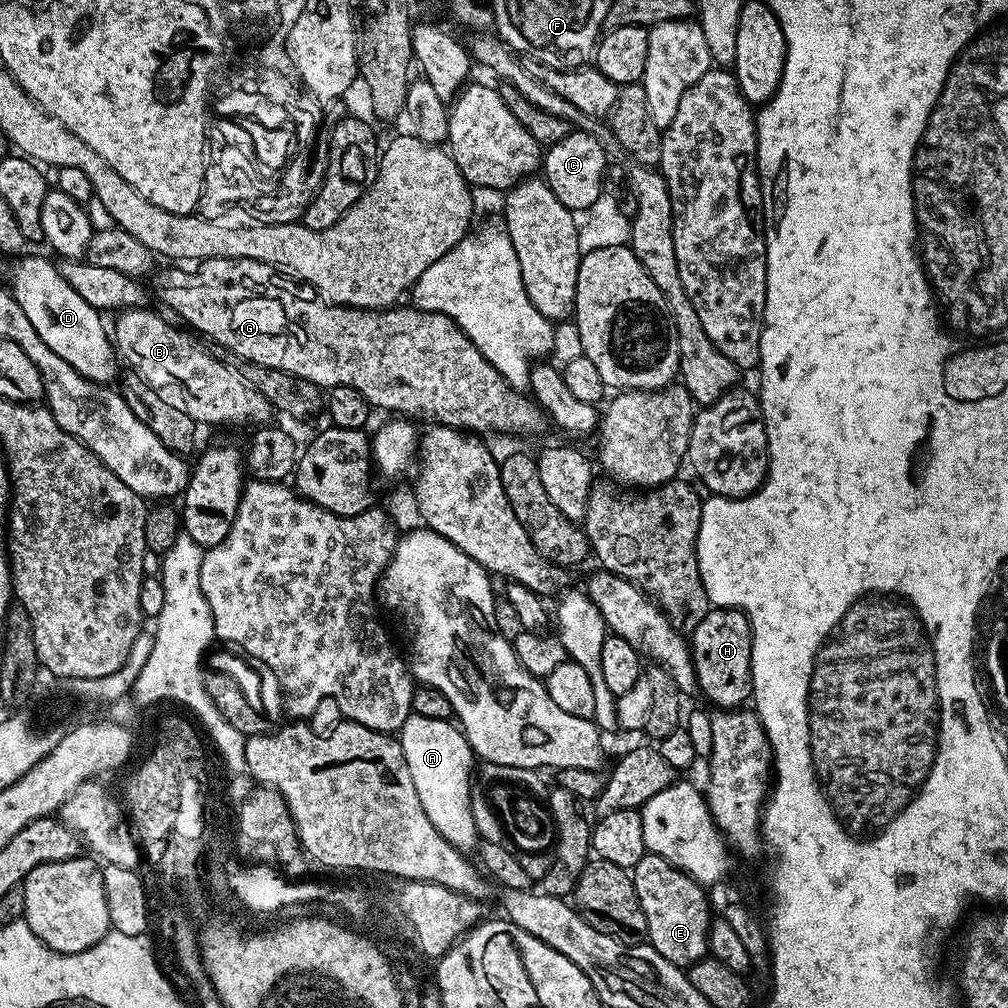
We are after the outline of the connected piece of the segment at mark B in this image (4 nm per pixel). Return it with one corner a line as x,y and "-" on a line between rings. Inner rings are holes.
148,306
125,308
117,315
120,317
116,320
116,332
114,328
114,348
131,371
139,374
150,387
157,388
164,399
186,410
197,425
248,423
264,426
271,421
268,419
274,416
272,404
262,398
254,386
246,383
233,368
218,362
191,331
175,328
150,309

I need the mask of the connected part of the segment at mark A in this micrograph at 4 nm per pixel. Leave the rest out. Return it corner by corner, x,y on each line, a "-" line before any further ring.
408,716
406,722
402,722
398,739
402,746
402,754
406,758
406,766
410,770
410,778
414,778
414,790
418,790
418,802
422,802
422,810
426,810
426,818
430,818
430,822
434,822
434,830
438,830
438,834
442,834
442,838
446,838
446,842
450,842
450,846
454,846
458,851
468,854
477,847
478,833
476,830
476,819
472,813
474,797
472,797
472,778
474,782
474,770
472,774
472,760
474,761
474,753
472,747
468,745
468,738
463,731
452,720
439,720
438,718
422,718
421,716

